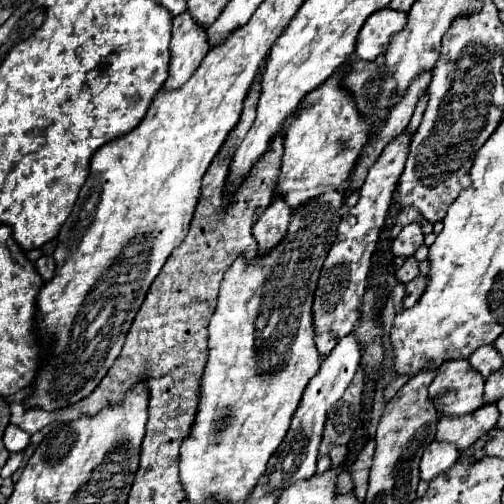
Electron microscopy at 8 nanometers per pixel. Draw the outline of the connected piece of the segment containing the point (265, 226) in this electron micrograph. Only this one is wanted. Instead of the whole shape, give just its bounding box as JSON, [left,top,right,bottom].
[254,198,290,254]

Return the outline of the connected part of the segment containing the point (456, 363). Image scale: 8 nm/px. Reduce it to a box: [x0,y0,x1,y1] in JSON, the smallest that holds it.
[430,360,484,416]

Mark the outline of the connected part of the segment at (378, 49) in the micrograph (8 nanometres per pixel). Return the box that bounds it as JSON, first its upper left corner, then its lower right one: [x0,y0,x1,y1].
[356,8,408,62]

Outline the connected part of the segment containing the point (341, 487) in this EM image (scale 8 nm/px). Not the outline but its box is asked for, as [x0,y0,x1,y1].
[338,470,354,494]

